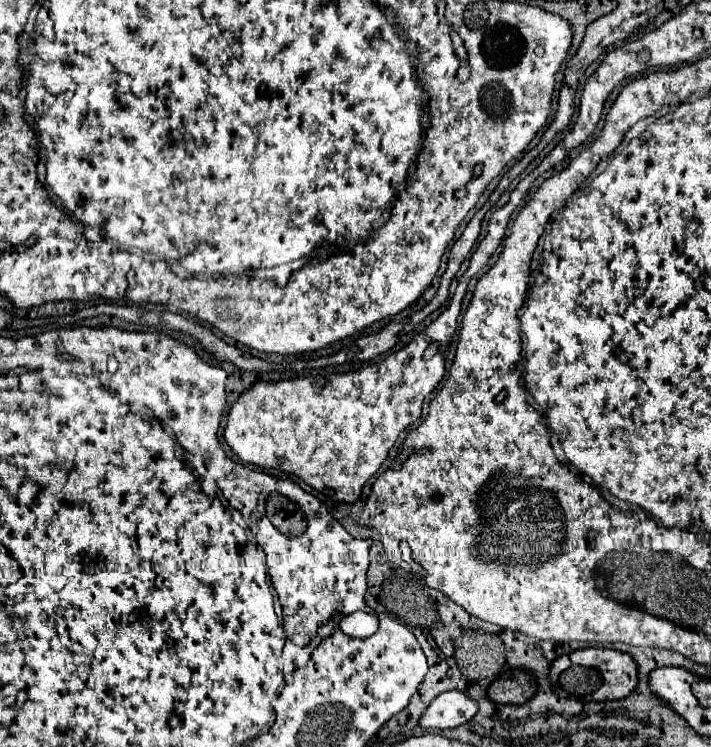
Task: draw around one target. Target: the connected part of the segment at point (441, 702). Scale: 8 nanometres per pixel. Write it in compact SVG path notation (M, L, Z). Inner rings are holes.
M451 690L437 696L421 716L421 726L427 730L447 730L469 722L479 706L465 692Z

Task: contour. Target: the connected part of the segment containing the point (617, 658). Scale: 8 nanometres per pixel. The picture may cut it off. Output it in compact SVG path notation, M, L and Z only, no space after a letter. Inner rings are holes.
M583 648L571 652L571 664L583 664L603 674L603 684L585 700L605 702L629 696L637 686L637 664L633 656L609 648Z

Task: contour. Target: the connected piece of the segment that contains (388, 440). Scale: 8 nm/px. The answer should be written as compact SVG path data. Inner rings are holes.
M419 336L415 342L419 344L405 346L403 350L389 354L385 360L369 364L361 370L332 373L327 377L319 375L279 382L257 382L233 402L223 432L225 442L241 458L241 462L293 474L311 488L329 494L337 503L357 502L365 482L381 468L397 436L421 416L425 396L433 392L445 374L445 358L433 356L431 360L421 360L425 338Z

